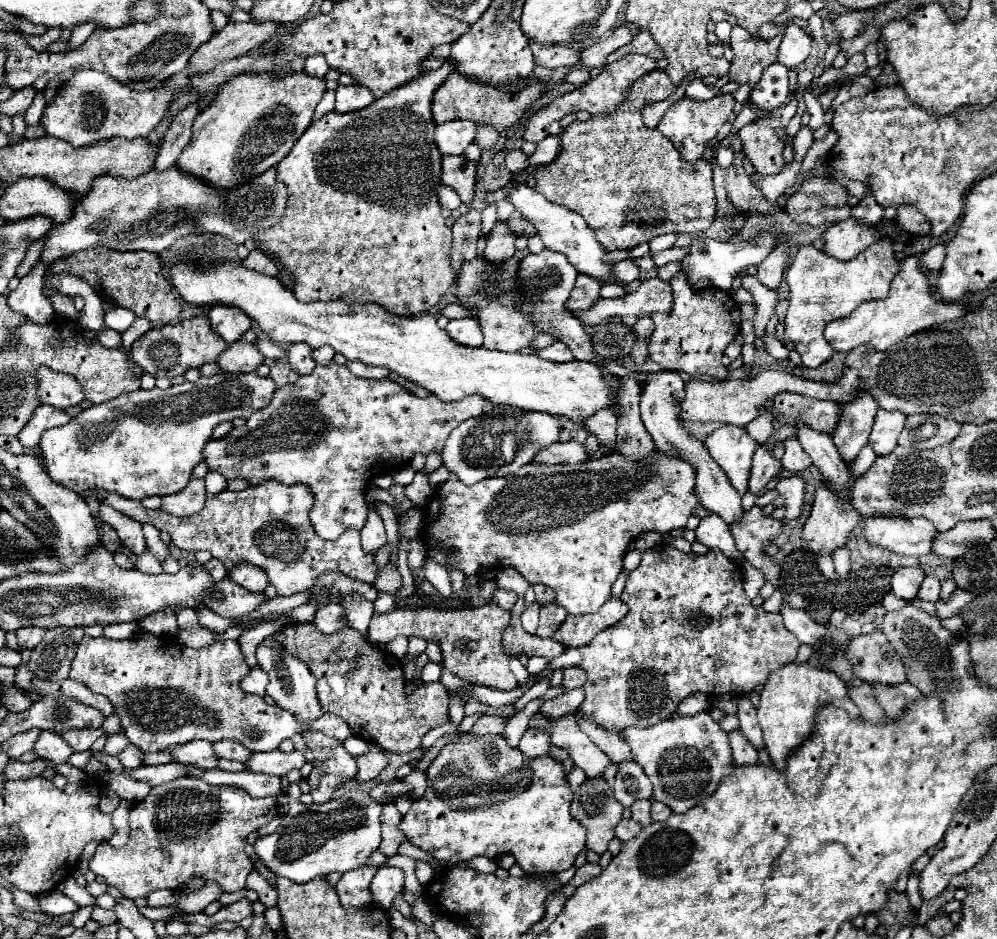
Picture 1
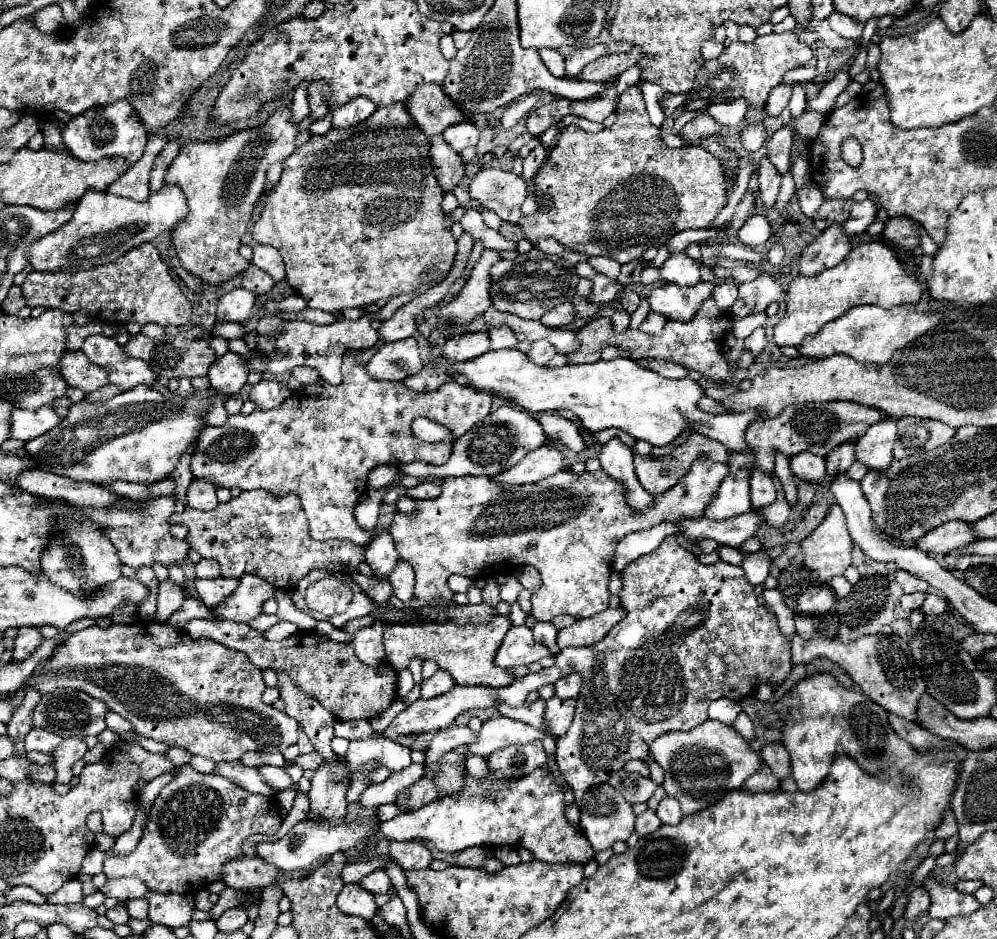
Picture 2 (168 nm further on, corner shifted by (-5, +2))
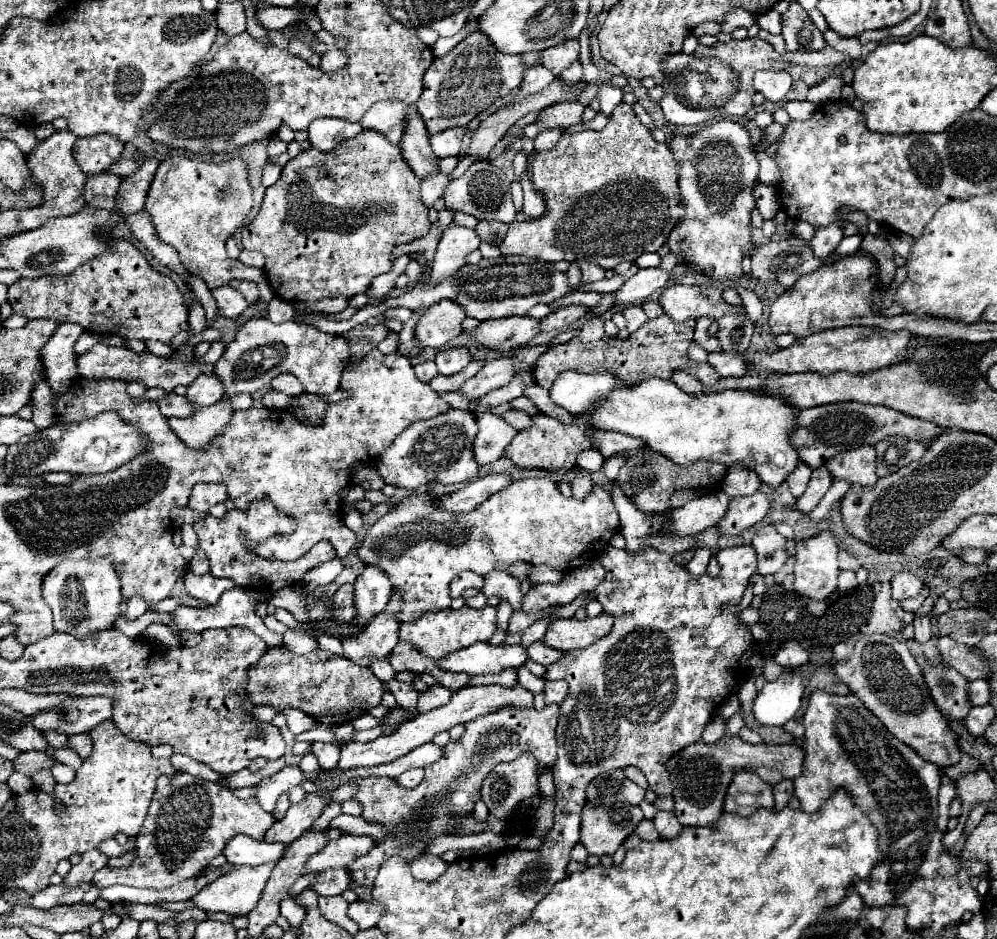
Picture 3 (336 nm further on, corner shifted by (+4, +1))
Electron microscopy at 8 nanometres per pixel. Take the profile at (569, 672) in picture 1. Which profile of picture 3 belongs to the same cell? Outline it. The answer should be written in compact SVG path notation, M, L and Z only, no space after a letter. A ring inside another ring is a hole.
M564 679L558 681L546 681L544 687L544 695L546 695L546 703L562 703L564 697L568 693L568 685Z

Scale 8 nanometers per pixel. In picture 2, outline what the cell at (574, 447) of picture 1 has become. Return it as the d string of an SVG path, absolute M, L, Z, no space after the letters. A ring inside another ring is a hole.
M541 446L529 452L519 464L515 464L513 468L505 470L499 476L493 476L491 480L495 480L497 484L519 484L521 486L521 484L539 482L547 476L553 476L555 472L563 470L563 466L565 466L565 458L561 450Z

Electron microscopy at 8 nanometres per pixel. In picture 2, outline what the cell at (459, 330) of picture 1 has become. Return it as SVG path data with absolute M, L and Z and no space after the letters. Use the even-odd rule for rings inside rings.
M471 332L471 334L457 336L457 338L449 338L443 346L443 356L447 356L447 360L463 362L463 360L473 360L489 350L491 350L489 334L487 332Z

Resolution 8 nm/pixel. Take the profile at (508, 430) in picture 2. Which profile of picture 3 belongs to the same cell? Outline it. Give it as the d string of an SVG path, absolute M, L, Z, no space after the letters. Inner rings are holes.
M496 413L478 415L476 423L478 423L478 435L472 445L474 461L478 465L490 465L502 459L506 447L512 443L518 431Z

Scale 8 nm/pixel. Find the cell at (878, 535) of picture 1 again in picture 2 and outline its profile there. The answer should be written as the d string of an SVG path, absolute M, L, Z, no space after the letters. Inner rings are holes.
M945 522L919 538L915 544L927 554L949 554L955 548L965 548L977 542L971 524L967 522Z

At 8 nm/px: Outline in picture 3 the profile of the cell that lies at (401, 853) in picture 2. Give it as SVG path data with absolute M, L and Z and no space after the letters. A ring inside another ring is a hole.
M424 853L424 855L418 855L418 857L414 857L414 859L410 859L408 865L410 865L412 875L414 875L416 879L420 879L420 881L434 881L434 879L438 879L438 877L444 873L444 869L446 869L446 863L444 863L440 857L426 855L426 853Z

